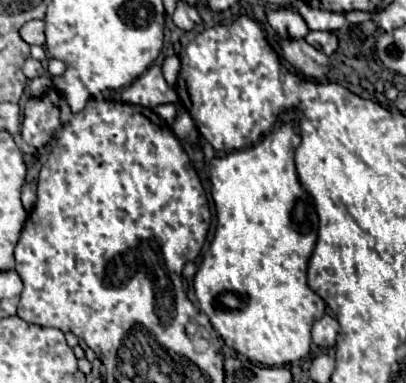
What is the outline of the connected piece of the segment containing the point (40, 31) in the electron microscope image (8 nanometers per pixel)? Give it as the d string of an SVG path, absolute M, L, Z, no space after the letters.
M30 20L22 26L20 36L28 44L38 44L44 46L44 22L42 20Z

